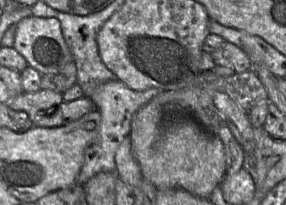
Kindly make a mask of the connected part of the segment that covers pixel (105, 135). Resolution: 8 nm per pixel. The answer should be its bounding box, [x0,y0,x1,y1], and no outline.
[76,79,163,187]

